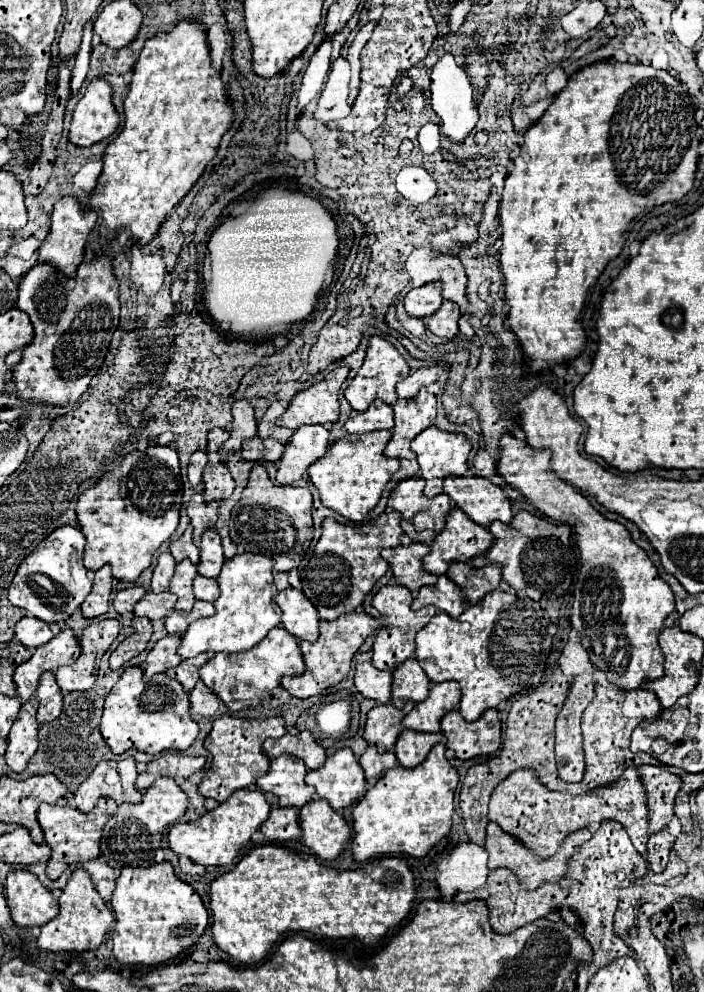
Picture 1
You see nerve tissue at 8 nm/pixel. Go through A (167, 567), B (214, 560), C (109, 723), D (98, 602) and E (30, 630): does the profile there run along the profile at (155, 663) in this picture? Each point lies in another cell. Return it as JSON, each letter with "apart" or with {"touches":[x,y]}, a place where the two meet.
{"A":"apart","B":"apart","C":{"touches":[152,676]},"D":"apart","E":"apart"}

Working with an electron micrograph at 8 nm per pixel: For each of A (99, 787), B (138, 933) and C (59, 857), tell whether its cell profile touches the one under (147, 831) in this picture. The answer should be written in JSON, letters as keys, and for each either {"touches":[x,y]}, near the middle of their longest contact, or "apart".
{"A":{"touches":[132,802]},"B":{"touches":[138,866]},"C":{"touches":[102,828]}}

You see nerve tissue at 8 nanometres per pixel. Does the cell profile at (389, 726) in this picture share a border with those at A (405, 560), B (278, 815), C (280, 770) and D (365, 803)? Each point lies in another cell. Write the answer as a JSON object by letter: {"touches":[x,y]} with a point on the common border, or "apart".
{"A":"apart","B":"apart","C":"apart","D":"apart"}

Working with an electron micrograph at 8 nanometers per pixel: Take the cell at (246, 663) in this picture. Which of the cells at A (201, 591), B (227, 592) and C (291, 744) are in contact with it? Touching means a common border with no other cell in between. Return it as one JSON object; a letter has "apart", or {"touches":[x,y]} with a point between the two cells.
{"A":"apart","B":{"touches":[247,649]},"C":"apart"}

